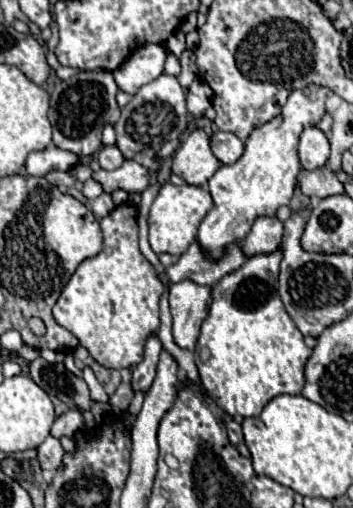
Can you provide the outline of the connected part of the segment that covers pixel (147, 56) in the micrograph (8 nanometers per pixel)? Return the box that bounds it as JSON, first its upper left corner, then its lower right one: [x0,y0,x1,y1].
[112,43,166,95]

